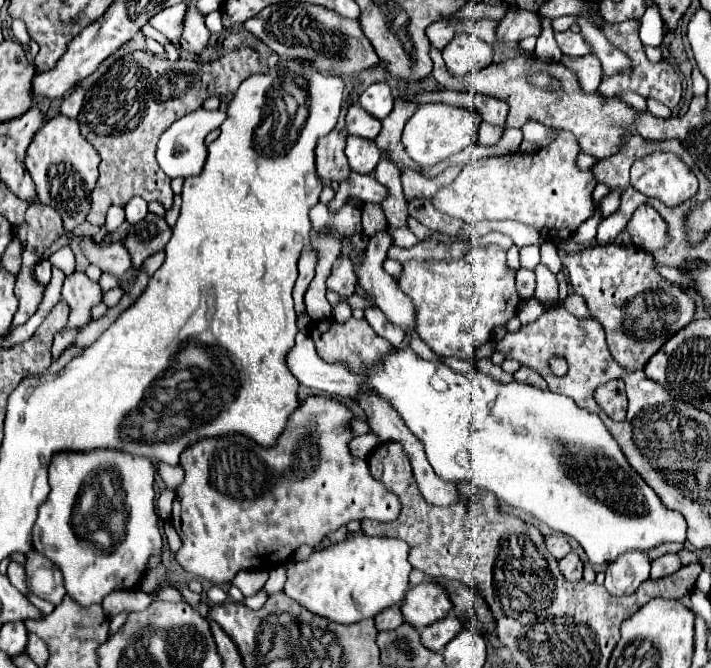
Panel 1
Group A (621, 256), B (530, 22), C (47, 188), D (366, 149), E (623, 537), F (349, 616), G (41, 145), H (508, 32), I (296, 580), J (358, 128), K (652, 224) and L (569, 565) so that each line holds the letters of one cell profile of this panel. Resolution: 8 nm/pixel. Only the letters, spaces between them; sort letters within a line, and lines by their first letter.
A
B H
C G
D
E
F I
J
K
L

